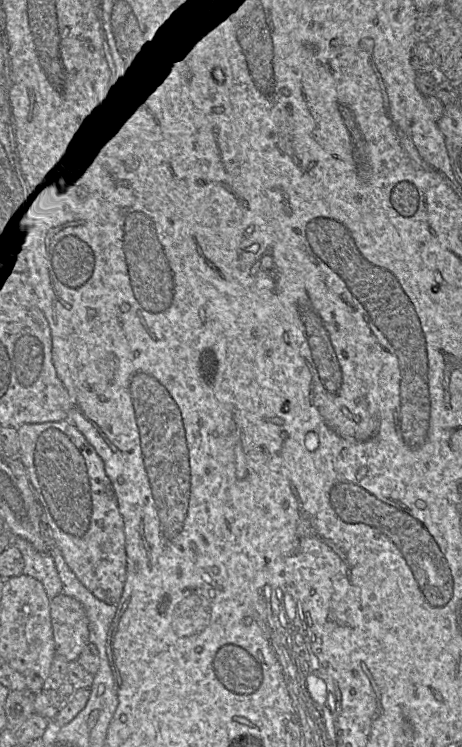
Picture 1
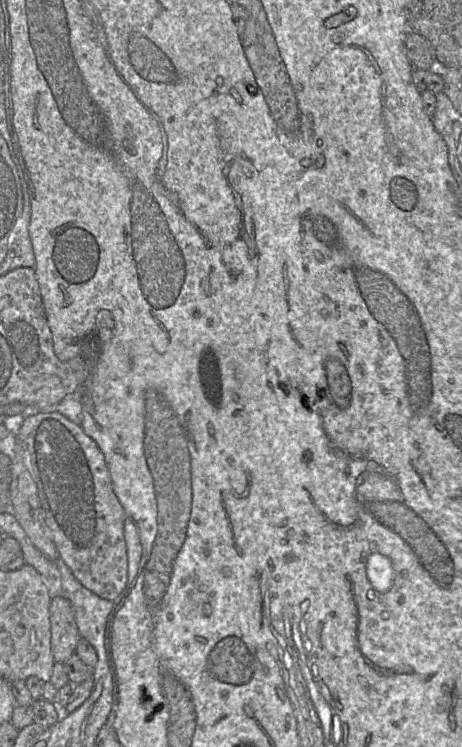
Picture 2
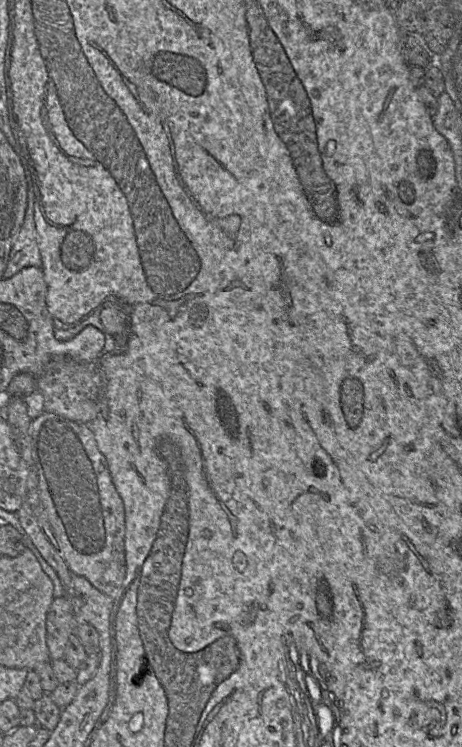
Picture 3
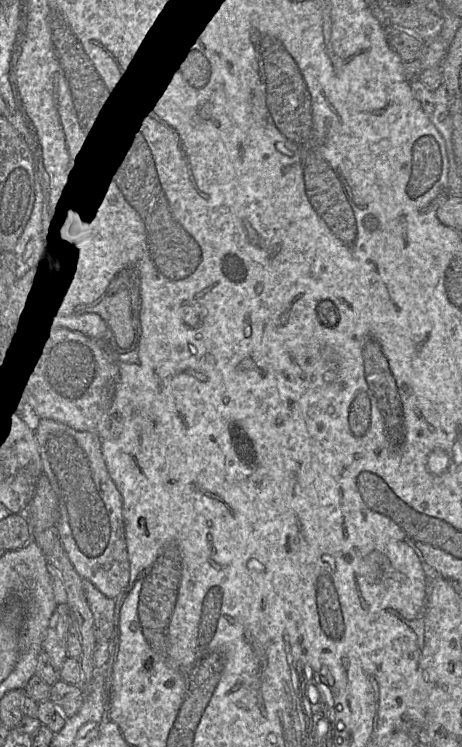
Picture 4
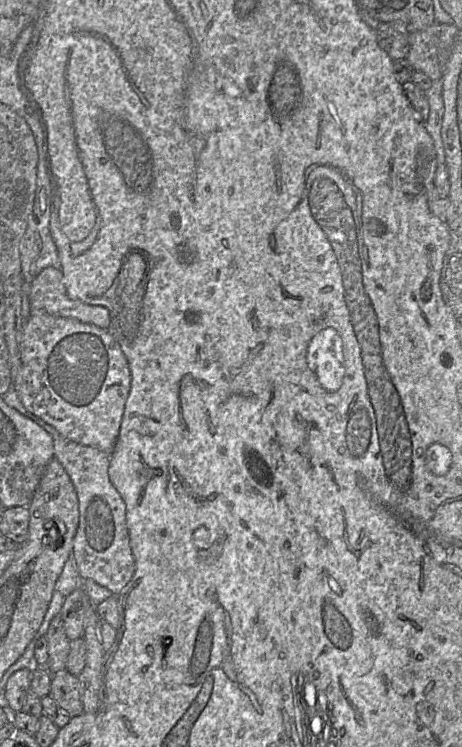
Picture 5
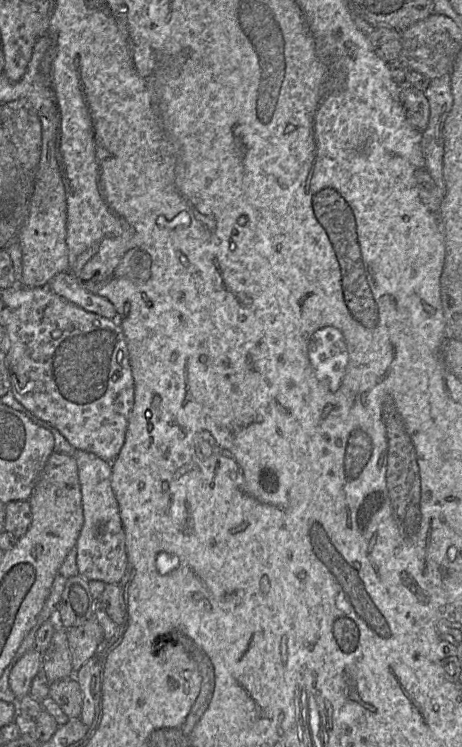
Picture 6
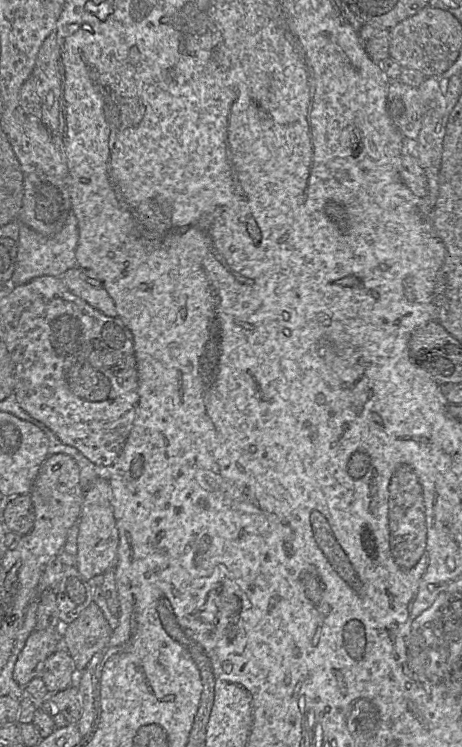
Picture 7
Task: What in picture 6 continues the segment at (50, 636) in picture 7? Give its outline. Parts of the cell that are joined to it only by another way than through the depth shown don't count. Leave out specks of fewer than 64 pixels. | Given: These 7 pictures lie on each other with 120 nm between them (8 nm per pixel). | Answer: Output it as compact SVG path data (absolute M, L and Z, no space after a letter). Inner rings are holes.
M33 648L25 653L12 668L9 687L17 701L29 695L32 681L42 668L42 654Z

